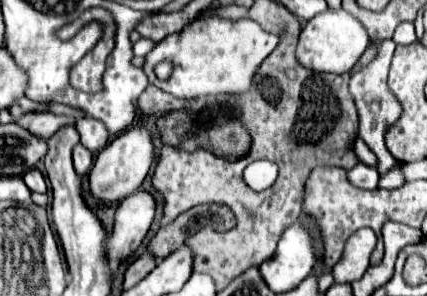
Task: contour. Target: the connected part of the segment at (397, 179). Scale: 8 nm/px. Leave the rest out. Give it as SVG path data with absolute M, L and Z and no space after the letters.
M392 170L384 176L380 176L380 188L398 188L400 184L404 184L404 178L402 178L402 172L400 170Z

